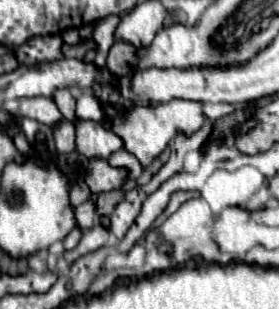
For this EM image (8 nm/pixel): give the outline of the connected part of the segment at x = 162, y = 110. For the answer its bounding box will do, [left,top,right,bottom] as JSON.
[76,93,206,167]

